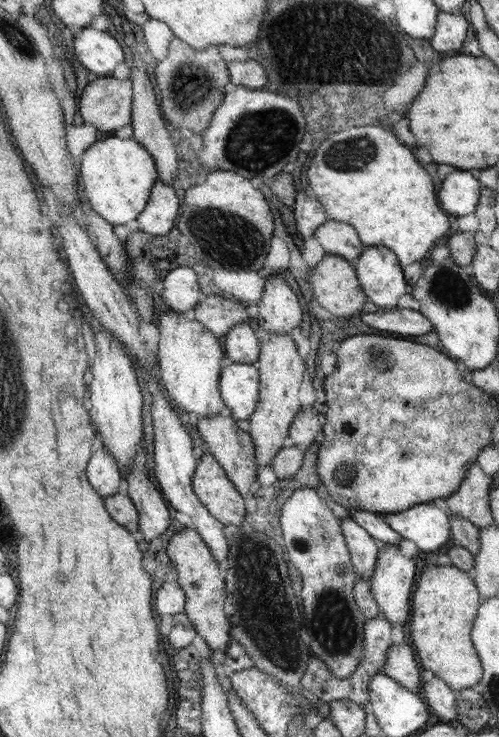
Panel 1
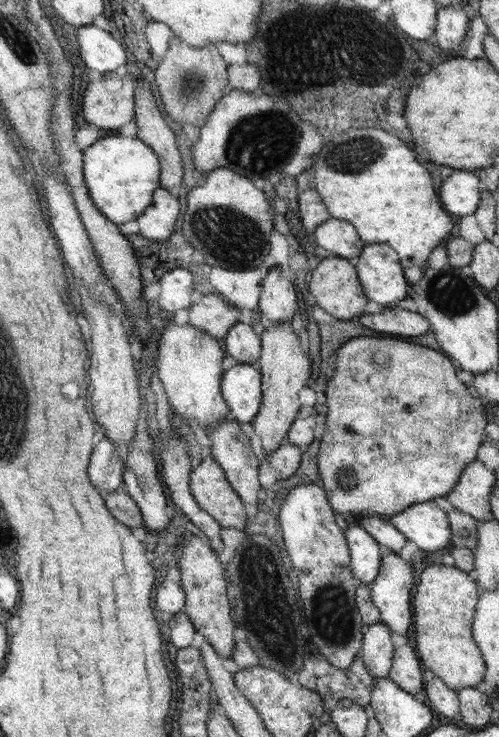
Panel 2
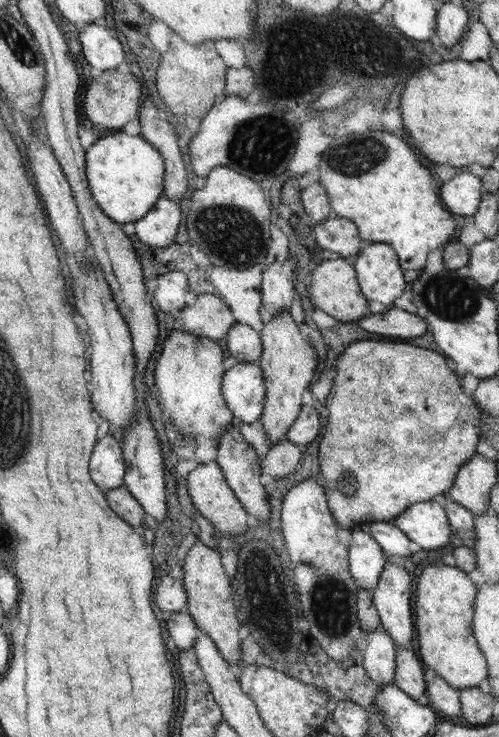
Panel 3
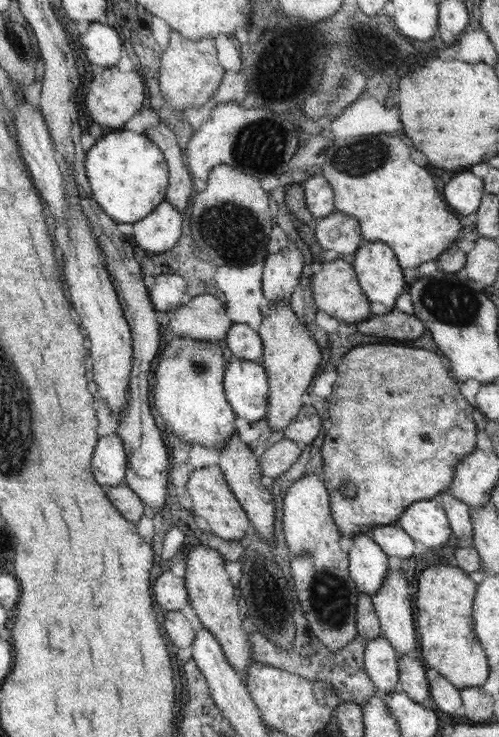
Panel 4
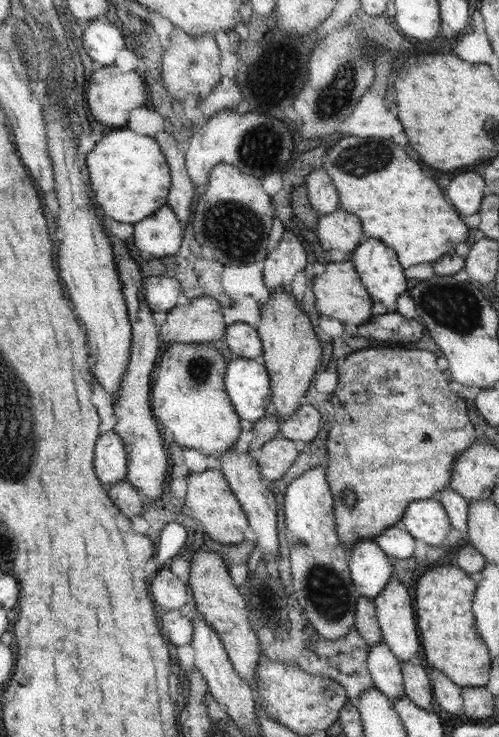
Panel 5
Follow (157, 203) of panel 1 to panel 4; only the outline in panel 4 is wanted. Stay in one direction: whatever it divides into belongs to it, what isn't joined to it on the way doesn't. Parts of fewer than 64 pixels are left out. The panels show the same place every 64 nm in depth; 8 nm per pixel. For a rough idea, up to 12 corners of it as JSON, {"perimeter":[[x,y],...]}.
{"perimeter":[[164,200],[132,236],[148,252],[166,252],[182,234],[183,214]]}

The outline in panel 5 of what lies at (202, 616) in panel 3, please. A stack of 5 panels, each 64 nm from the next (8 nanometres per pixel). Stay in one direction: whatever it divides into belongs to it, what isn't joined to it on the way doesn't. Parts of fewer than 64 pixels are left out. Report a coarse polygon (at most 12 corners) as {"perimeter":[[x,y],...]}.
{"perimeter":[[218,553],[190,562],[195,608],[254,682],[262,636]]}

